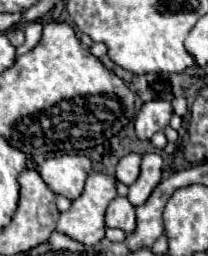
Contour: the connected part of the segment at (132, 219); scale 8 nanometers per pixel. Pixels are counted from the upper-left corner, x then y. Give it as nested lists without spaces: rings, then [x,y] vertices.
[[[116,197],[106,211],[106,227],[122,229],[124,233],[132,233],[136,229],[136,213],[126,197]]]

